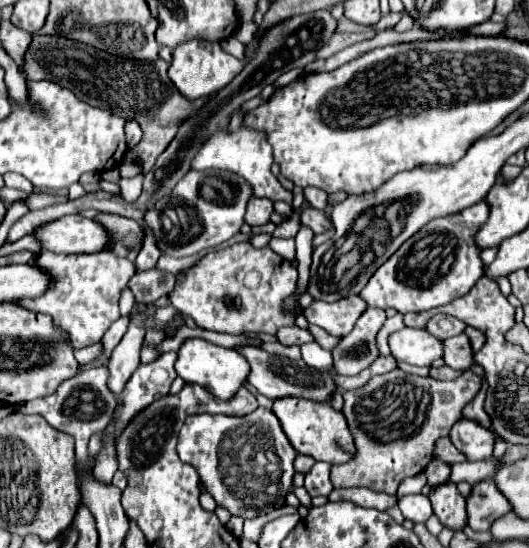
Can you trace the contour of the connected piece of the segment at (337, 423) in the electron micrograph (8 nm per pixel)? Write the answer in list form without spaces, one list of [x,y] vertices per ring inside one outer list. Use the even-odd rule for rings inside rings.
[[[286,398],[286,400],[274,400],[272,410],[282,422],[282,428],[298,454],[312,456],[318,462],[328,462],[328,464],[344,464],[354,458],[356,448],[346,418],[342,412],[336,412],[330,404],[312,404],[312,400]]]

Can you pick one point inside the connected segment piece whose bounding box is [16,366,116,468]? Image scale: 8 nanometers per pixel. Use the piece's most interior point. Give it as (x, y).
(81, 405)

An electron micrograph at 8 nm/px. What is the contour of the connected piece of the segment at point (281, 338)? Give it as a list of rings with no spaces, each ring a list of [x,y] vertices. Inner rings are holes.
[[[284,326],[284,328],[280,328],[280,330],[276,332],[276,338],[278,338],[278,342],[284,344],[284,346],[292,346],[292,344],[302,346],[302,344],[314,340],[308,330],[302,330],[302,328],[298,328],[298,326]]]

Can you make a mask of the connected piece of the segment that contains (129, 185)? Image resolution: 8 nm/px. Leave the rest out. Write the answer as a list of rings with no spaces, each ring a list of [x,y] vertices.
[[[136,176],[130,180],[124,180],[124,178],[120,180],[120,192],[126,202],[134,202],[140,196],[140,190],[142,190],[142,176]]]

